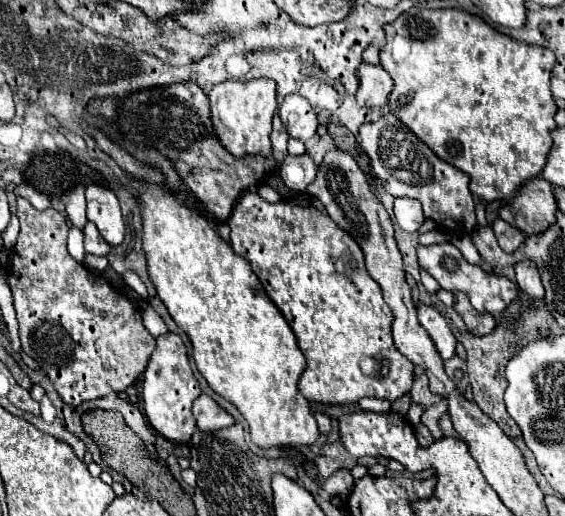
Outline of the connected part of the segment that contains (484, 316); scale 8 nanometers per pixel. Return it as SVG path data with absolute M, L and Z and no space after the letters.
M454 293L454 297L456 297L456 307L454 309L458 311L460 317L464 317L466 327L470 327L470 331L474 335L488 335L488 333L492 333L496 329L498 323L494 319L494 315L490 315L490 313L478 313L470 305L470 301L468 301L468 297L464 293Z

